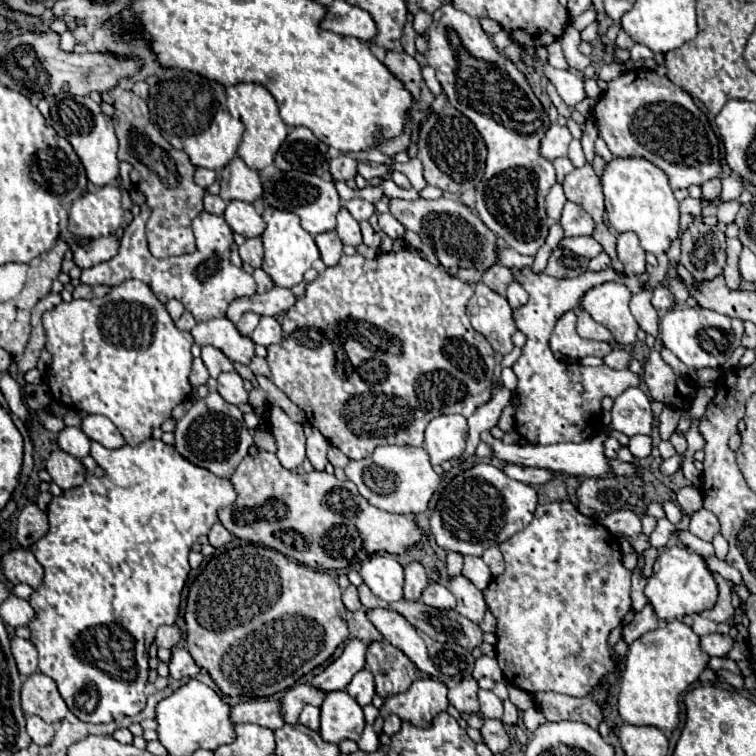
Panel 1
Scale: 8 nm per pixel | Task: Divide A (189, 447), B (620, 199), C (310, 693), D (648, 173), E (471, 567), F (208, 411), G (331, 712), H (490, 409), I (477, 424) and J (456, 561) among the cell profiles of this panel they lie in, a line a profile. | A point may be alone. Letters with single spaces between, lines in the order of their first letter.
A F
B D
C
E
G
H I
J

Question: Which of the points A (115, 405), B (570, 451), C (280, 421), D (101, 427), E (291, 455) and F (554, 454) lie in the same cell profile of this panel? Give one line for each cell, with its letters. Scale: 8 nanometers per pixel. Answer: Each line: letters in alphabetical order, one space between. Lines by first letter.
A
B F
C E
D

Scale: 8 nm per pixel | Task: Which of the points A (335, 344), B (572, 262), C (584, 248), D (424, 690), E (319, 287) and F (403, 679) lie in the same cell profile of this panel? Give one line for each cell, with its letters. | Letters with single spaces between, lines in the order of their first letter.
A E
B
C
D
F

